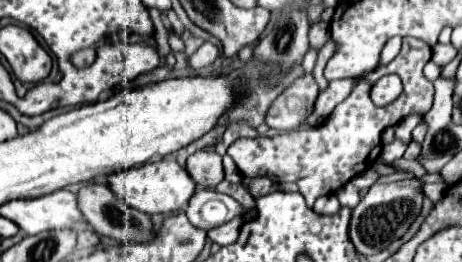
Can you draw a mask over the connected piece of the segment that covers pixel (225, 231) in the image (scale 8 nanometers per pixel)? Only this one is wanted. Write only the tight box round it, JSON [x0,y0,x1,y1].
[207,220,242,246]

